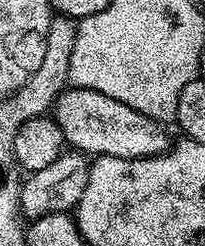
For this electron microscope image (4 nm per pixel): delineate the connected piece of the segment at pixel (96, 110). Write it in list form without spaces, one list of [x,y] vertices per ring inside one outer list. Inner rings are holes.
[[[69,86],[61,91],[54,102],[54,118],[62,129],[65,144],[89,157],[110,155],[141,159],[151,155],[163,155],[170,146],[167,131],[169,128],[165,124],[146,117],[146,113],[138,113],[138,109],[130,109],[130,105],[122,105],[122,101],[114,101],[114,97],[106,97],[106,93],[98,93],[94,89]]]

